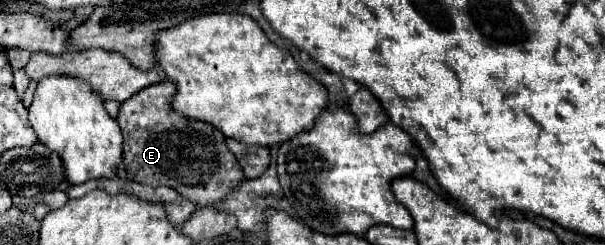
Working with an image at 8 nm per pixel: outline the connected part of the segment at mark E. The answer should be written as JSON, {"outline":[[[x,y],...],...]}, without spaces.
{"outline":[[[167,80],[139,90],[121,104],[117,122],[123,132],[123,162],[127,178],[147,186],[173,186],[197,206],[223,202],[243,180],[241,166],[225,144],[225,134],[215,126],[187,118],[171,108],[177,86]]]}

